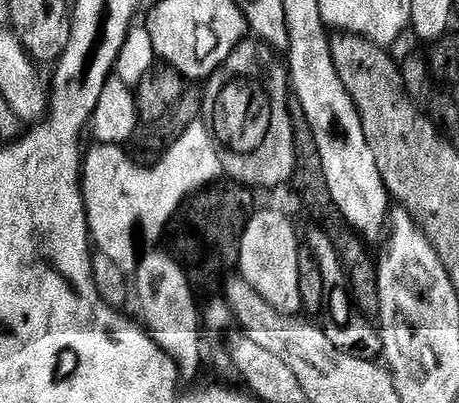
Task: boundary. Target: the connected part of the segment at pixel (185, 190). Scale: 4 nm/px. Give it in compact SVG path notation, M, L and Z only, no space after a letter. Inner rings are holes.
M200 121L190 125L176 144L151 165L137 161L123 146L114 143L92 145L82 159L82 186L90 239L95 250L106 253L106 257L111 257L124 271L135 272L138 262L136 226L144 230L148 239L158 238L163 231L165 234L186 200L217 182L221 175L219 149L207 126Z

